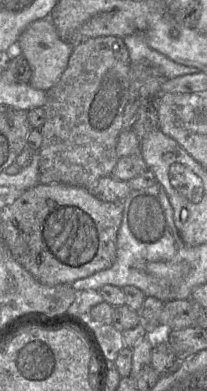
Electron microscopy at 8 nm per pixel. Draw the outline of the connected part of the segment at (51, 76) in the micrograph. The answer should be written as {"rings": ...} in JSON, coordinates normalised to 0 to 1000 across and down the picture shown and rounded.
{"rings":[[[242,43],[145,59],[101,84],[77,133],[101,136],[150,174],[140,215],[232,233],[324,171],[353,118],[304,105]]]}

